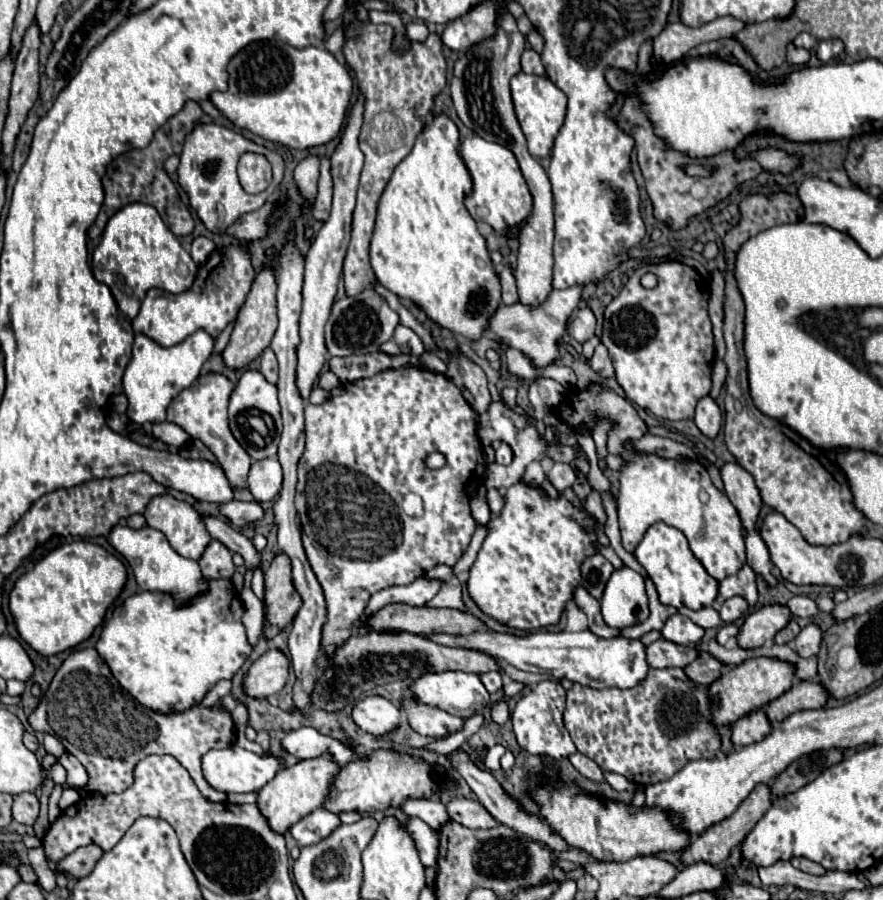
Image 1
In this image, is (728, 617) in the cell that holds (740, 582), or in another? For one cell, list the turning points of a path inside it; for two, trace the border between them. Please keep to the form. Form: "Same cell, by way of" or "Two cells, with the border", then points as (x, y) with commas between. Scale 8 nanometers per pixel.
Two cells, with the border (719, 609), (719, 607), (728, 598), (732, 598), (732, 596), (742, 596), (742, 598), (745, 598), (748, 601), (749, 608), (751, 610)

